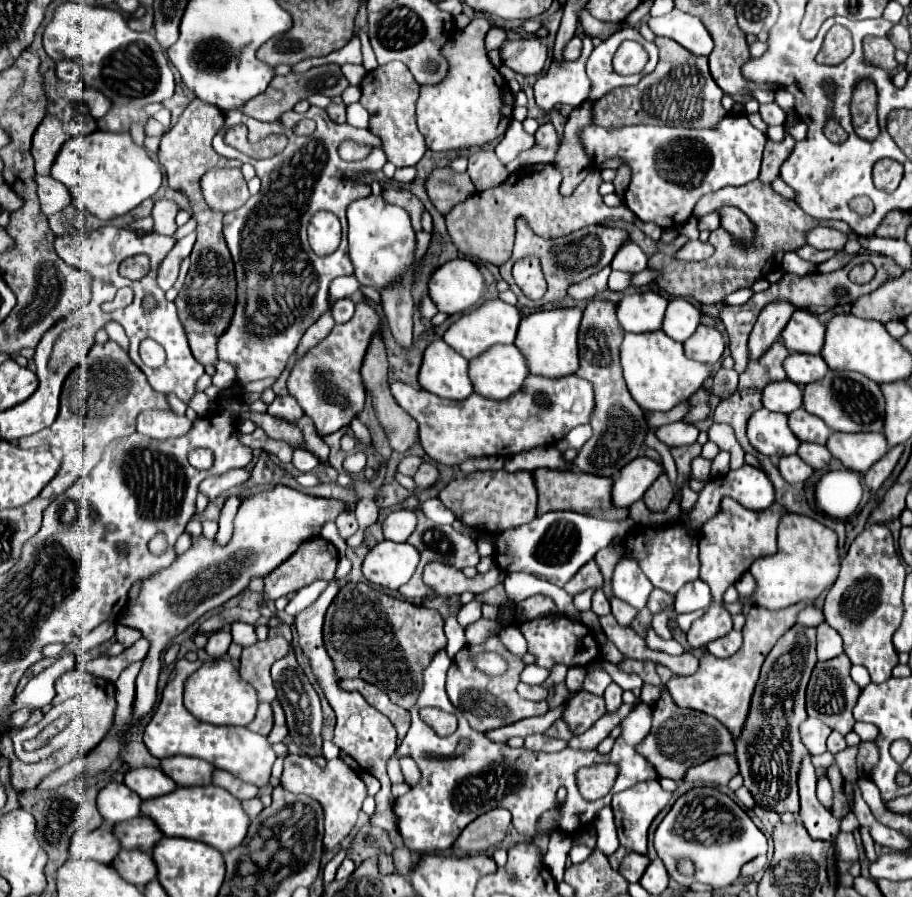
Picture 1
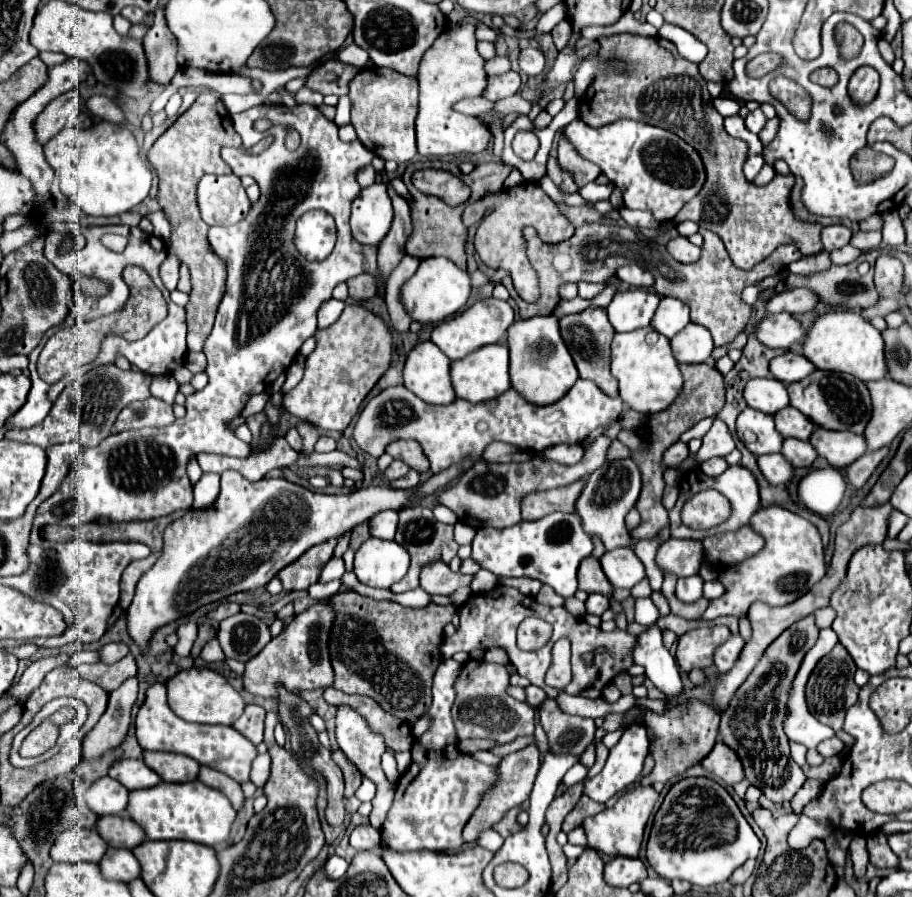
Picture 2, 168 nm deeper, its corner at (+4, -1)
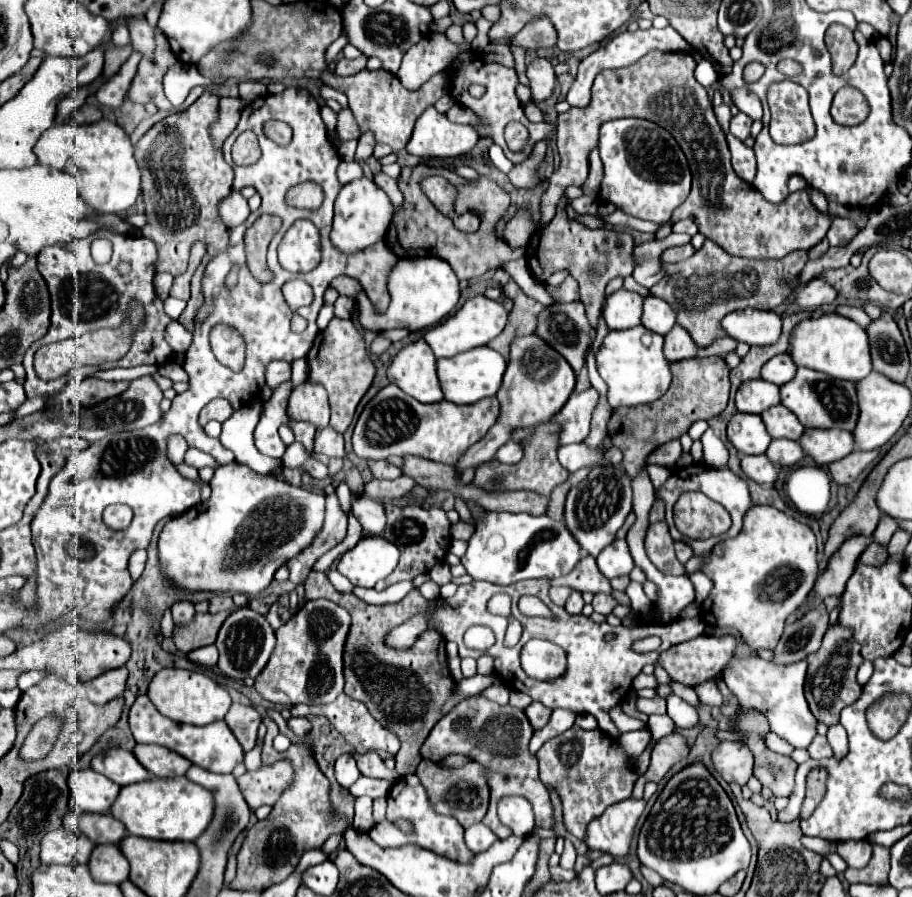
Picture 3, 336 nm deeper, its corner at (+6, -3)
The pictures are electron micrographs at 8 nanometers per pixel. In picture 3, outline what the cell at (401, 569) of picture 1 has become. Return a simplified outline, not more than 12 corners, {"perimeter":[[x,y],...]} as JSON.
{"perimeter":[[361,537],[337,561],[357,587],[373,587],[399,561],[383,537]]}

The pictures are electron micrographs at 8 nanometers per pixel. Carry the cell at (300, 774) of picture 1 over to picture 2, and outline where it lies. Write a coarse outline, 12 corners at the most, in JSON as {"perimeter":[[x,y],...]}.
{"perimeter":[[333,751],[333,761],[345,775],[345,797],[353,797],[361,785],[361,773],[341,753]]}

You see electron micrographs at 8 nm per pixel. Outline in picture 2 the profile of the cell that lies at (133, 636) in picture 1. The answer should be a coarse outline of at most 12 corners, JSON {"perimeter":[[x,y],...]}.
{"perimeter":[[109,643],[101,649],[103,663],[115,663],[129,653],[125,643]]}

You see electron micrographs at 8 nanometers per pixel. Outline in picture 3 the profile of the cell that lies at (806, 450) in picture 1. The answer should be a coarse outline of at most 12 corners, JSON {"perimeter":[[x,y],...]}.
{"perimeter":[[773,439],[765,455],[793,467],[805,453],[797,441]]}

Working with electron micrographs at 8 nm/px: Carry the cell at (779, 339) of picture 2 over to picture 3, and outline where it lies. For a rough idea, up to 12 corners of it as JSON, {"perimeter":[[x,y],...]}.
{"perimeter":[[765,309],[723,317],[723,331],[747,345],[773,345],[781,317]]}

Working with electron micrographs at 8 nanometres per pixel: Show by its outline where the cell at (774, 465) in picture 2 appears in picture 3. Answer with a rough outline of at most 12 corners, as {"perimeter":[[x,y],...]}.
{"perimeter":[[745,455],[741,469],[755,483],[773,485],[779,469],[767,455]]}

